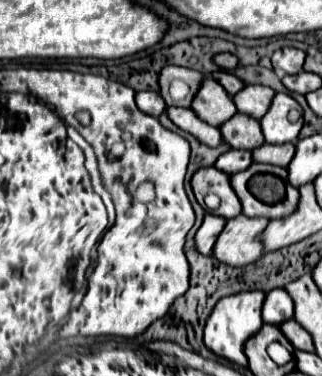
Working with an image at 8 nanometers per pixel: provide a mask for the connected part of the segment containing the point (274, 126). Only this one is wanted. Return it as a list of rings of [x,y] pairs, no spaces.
[[[277,94],[273,98],[271,108],[261,118],[261,130],[267,142],[271,144],[283,144],[283,142],[297,142],[297,134],[303,126],[303,118],[297,122],[289,122],[287,114],[289,110],[301,110],[301,106],[289,96],[289,94]]]

